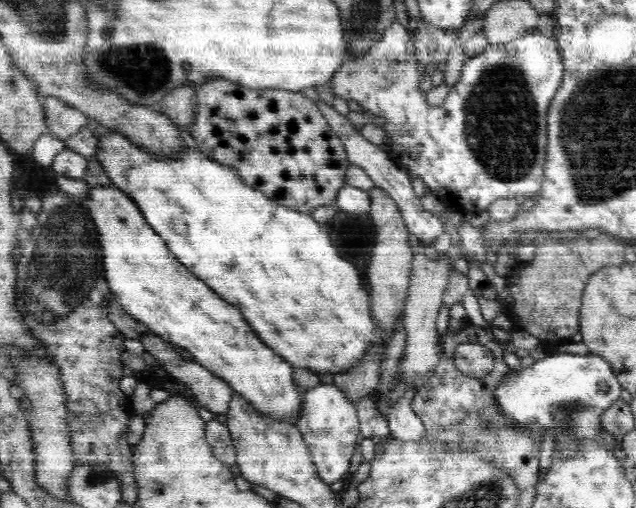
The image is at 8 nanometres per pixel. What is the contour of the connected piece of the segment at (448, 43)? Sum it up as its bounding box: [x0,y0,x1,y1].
[413,19,460,65]

